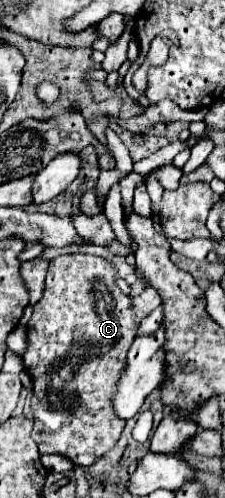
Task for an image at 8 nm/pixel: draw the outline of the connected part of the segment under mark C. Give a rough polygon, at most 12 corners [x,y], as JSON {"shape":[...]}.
{"shape":[[49,261],[27,325],[41,455],[93,465],[125,421],[113,393],[153,287]]}

